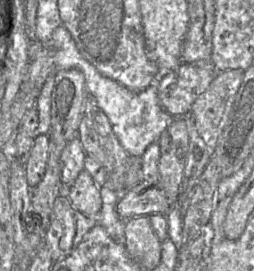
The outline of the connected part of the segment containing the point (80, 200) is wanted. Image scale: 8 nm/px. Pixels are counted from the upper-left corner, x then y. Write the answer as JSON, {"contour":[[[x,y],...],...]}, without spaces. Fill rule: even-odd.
{"contour":[[[85,169],[65,194],[76,210],[89,217],[98,217],[102,208],[101,188]]]}

